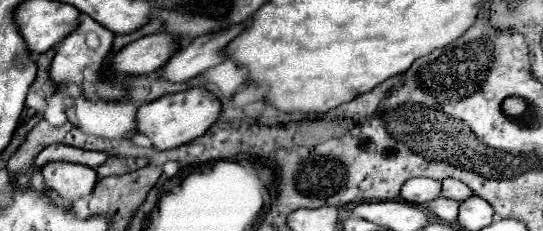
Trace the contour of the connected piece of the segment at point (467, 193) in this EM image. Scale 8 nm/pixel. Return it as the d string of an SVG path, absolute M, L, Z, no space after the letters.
M444 179L442 181L442 195L454 201L466 201L468 197L472 197L472 189L468 185L464 185L458 179Z

